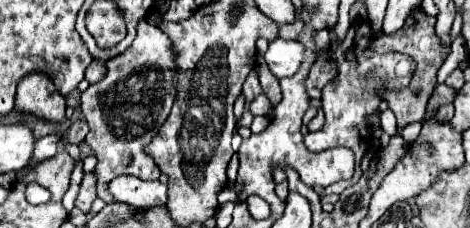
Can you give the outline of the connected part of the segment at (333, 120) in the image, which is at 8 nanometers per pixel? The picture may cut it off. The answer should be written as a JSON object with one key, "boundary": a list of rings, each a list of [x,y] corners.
{"boundary":[[[361,20],[359,24],[353,24],[347,32],[347,38],[343,40],[341,46],[337,46],[333,52],[341,52],[337,66],[339,66],[339,76],[335,86],[329,84],[323,88],[323,112],[325,112],[325,124],[317,132],[309,132],[305,136],[305,146],[310,152],[319,153],[335,146],[347,146],[353,152],[363,152],[367,150],[367,142],[371,144],[371,130],[365,124],[365,116],[371,110],[379,108],[381,96],[375,92],[377,88],[403,88],[411,80],[411,70],[413,70],[413,58],[397,52],[389,54],[375,54],[371,58],[365,58],[363,50],[371,42],[371,24]]]}

